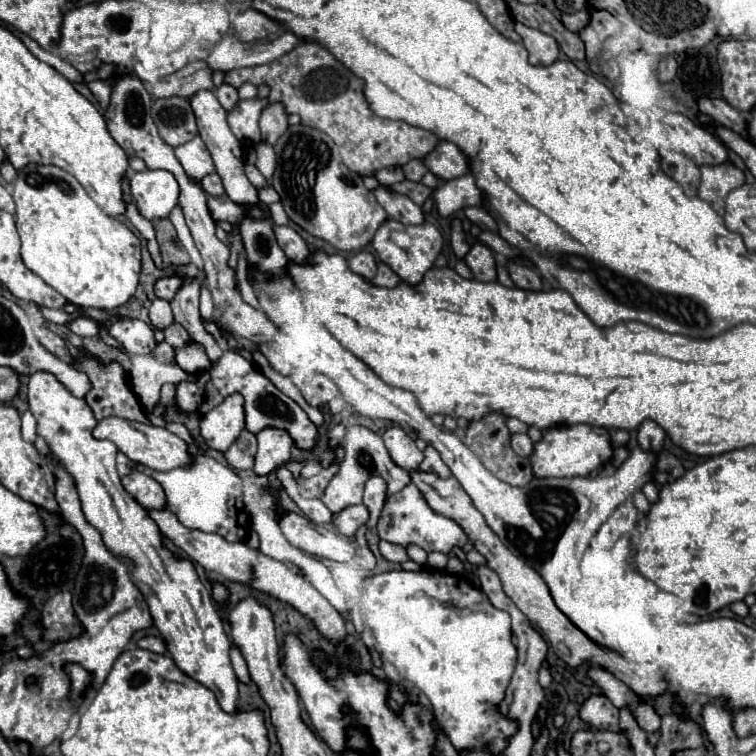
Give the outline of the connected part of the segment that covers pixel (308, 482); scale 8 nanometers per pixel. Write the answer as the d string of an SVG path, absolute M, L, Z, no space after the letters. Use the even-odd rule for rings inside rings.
M337 449L337 461L329 467L329 469L323 469L321 473L317 473L315 477L309 477L309 479L301 479L299 481L299 493L303 497L321 497L323 495L323 489L327 487L327 483L331 481L331 477L337 473L339 469L339 463L343 461L343 449Z

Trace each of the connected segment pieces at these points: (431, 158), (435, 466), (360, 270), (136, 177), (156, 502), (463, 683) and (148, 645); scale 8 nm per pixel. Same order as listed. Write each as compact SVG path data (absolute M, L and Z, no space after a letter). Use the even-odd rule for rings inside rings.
M441 141L431 153L423 157L423 165L441 181L449 181L455 177L465 175L467 159L461 153L461 149L449 141Z
M427 447L427 449L425 449L425 459L423 459L423 463L419 465L419 469L423 469L423 471L435 471L435 473L441 475L441 477L449 477L449 475L451 475L449 467L441 461L439 453L437 453L433 447Z
M359 251L349 259L349 269L369 281L377 273L377 263L375 263L375 257L369 251Z
M147 169L131 175L131 197L139 213L149 221L169 217L177 205L177 193L179 185L169 171Z
M133 471L121 479L125 491L145 509L165 509L165 491L157 481L141 471Z
M437 569L435 571L419 571L419 573L411 573L411 571L389 571L389 573L381 573L381 575L375 575L375 577L367 579L363 585L365 585L363 607L361 607L363 609L363 621L373 631L373 635L377 639L377 645L381 649L381 655L389 663L393 663L397 667L399 675L407 683L411 683L413 687L417 687L429 699L429 703L433 707L433 713L435 713L435 721L441 727L441 731L449 737L449 741L453 743L453 747L457 751L463 751L463 749L475 751L475 749L485 749L487 747L487 749L491 749L493 755L501 753L505 749L505 745L507 745L507 739L517 731L517 723L505 719L497 711L497 705L501 703L501 699L505 695L505 689L509 685L509 679L511 679L513 669L515 669L515 659L517 659L517 649L513 645L513 635L511 635L511 617L509 617L509 613L495 609L489 603L487 595L481 589L477 589L475 585L471 585L469 579L465 581L465 577L461 577L461 575L452 575L447 573L447 571L437 571Z
M143 637L143 639L137 641L137 645L139 645L141 649L153 651L153 653L167 653L165 643L163 643L159 637Z

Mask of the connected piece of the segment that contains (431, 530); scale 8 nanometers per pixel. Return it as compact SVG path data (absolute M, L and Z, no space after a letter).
M409 483L403 491L387 497L379 523L377 523L377 531L383 541L389 541L389 543L395 543L401 547L417 545L417 547L425 549L427 553L449 553L455 545L462 548L467 543L467 535L463 533L463 529L455 521L451 521L443 515L435 515L413 483Z

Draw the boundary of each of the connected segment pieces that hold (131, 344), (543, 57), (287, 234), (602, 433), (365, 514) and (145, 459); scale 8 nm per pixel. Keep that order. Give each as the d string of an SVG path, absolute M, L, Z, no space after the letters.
M123 319L109 325L109 333L125 345L129 353L135 355L151 355L157 347L153 339L153 329L145 321L137 319Z
M521 23L515 25L515 31L521 35L523 45L529 51L531 65L551 65L559 59L559 45L551 35L545 35L541 31L525 27Z
M275 225L275 235L277 235L277 243L279 247L285 251L287 259L297 263L297 265L303 265L305 261L309 261L309 249L305 245L305 241L299 237L299 233L291 227L277 227Z
M577 425L577 427L567 427L567 429L569 429L567 433L561 433L563 429L557 429L557 427L547 429L547 431L543 431L541 441L537 441L533 445L535 451L531 453L529 461L531 461L535 477L577 477L577 475L589 475L591 471L595 471L601 465L609 463L609 459L613 455L613 447L611 447L611 437L609 437L607 429L593 427L593 425Z
M349 505L349 509L341 509L339 513L333 513L331 525L345 537L353 537L355 531L367 521L369 521L369 509L365 505Z
M107 417L105 421L97 423L97 427L93 429L93 437L113 441L117 445L117 449L123 451L133 463L141 463L155 471L169 471L169 469L187 465L191 461L185 441L181 441L177 435L169 433L165 427L155 427L151 423L127 421L121 417Z

